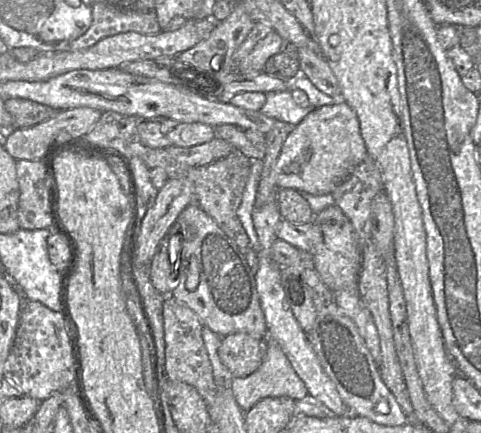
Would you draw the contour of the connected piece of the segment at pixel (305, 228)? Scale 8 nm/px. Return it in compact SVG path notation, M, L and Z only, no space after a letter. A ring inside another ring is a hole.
M281 220L276 230L276 237L310 254L323 241L321 228L314 220L306 224L294 224Z

